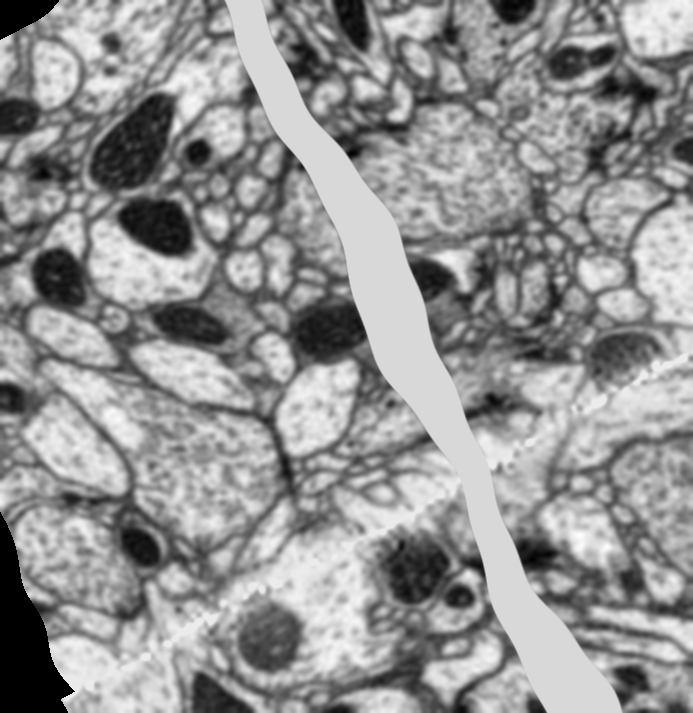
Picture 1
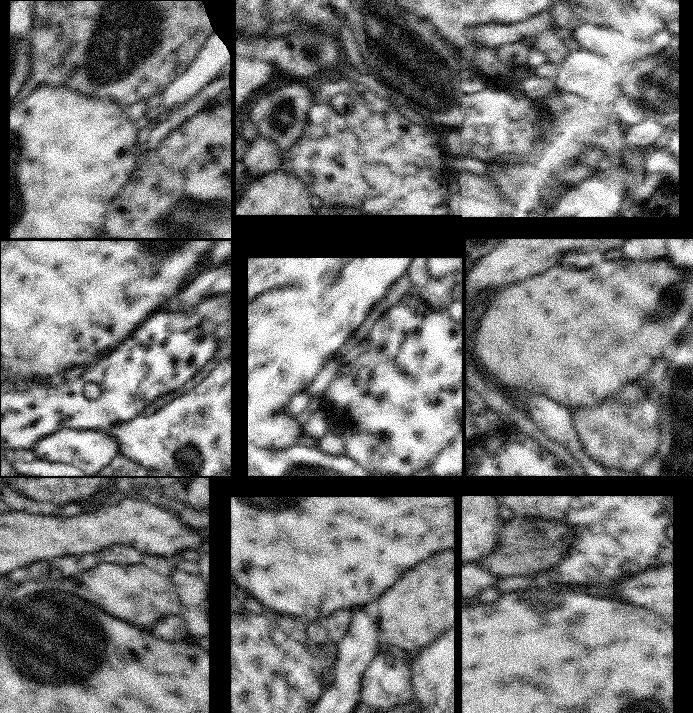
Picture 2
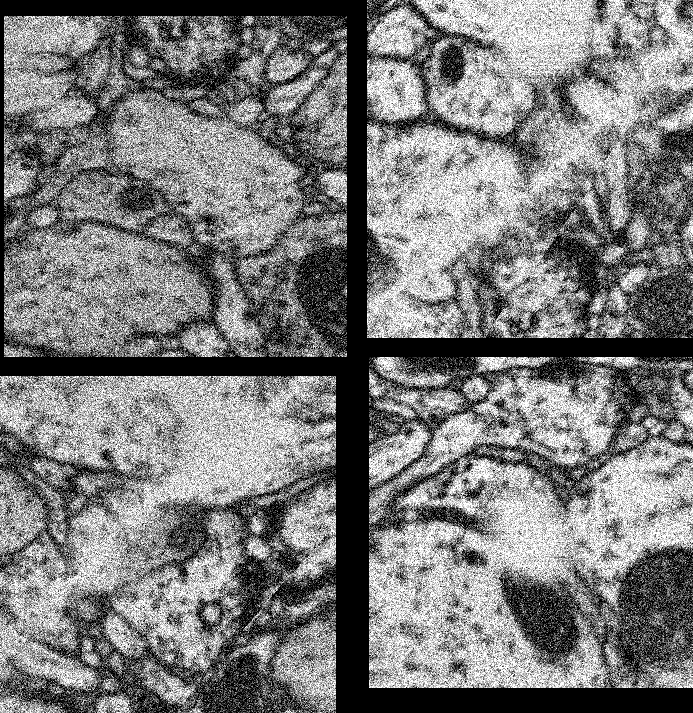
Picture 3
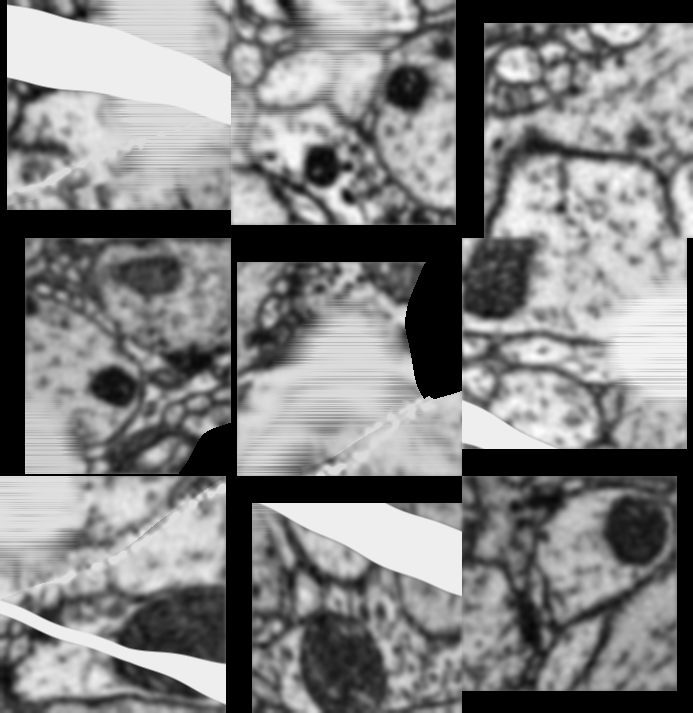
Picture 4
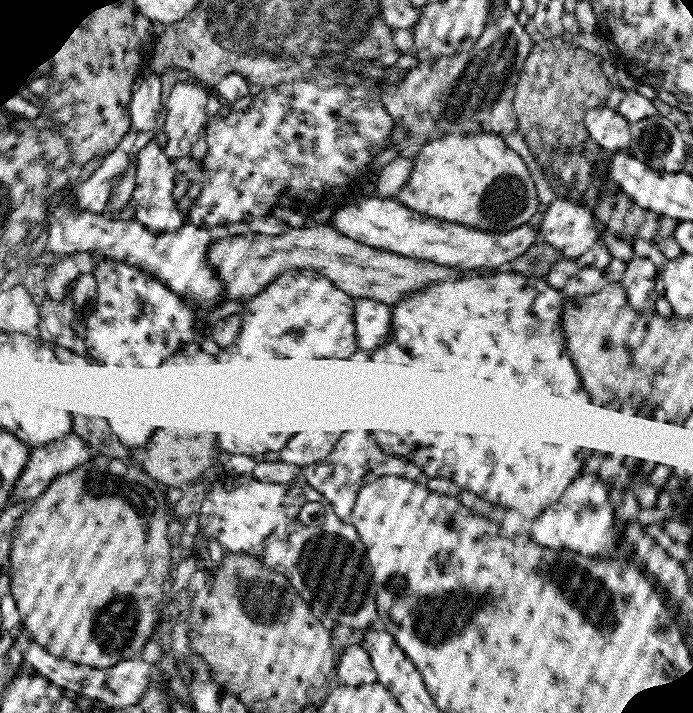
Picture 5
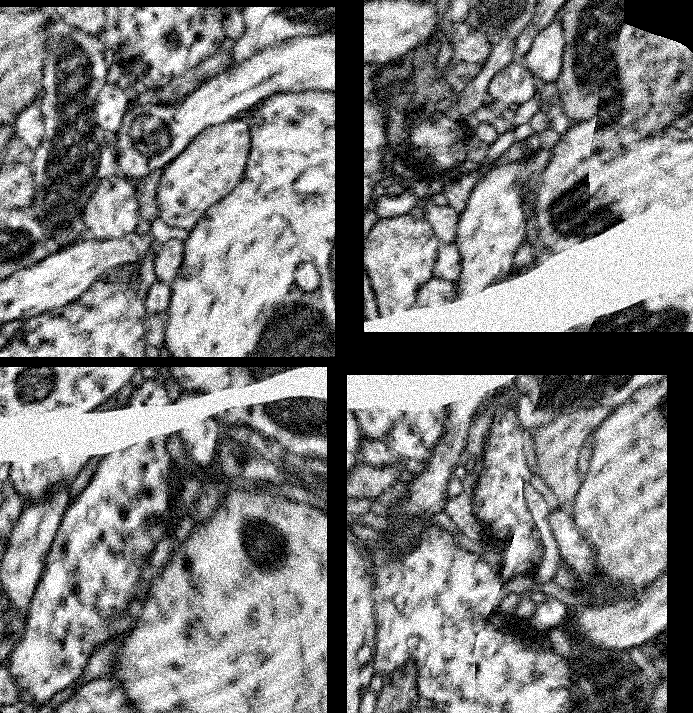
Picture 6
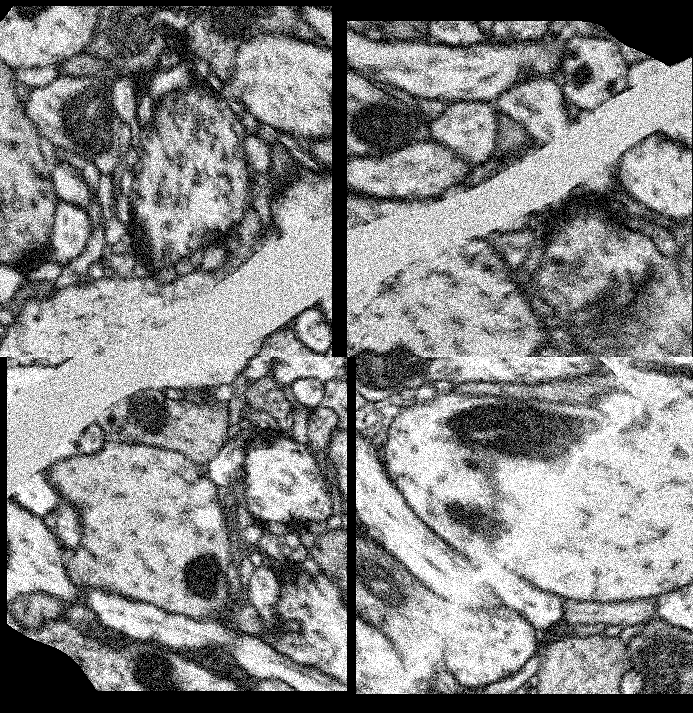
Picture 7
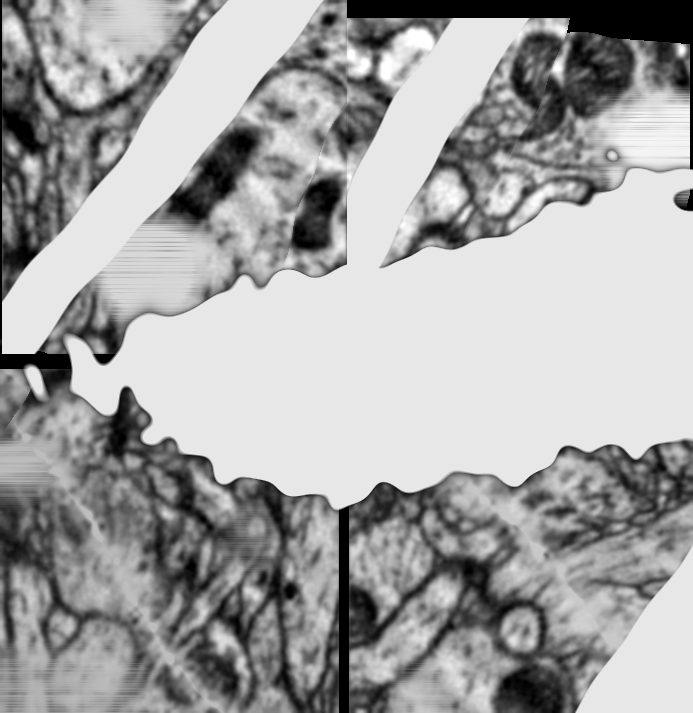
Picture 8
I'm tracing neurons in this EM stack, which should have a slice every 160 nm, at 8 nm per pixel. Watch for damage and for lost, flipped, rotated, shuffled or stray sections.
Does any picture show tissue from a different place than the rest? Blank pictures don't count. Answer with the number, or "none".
1

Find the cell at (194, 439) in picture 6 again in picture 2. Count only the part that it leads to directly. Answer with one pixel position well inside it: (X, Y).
(197, 288)

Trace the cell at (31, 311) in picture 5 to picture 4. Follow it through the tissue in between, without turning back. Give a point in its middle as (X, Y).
(247, 65)

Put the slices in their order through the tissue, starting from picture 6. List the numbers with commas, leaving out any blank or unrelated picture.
6, 2, 3, 7, 8, 5, 4

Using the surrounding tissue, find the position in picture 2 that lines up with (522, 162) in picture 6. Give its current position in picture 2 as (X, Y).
(489, 42)

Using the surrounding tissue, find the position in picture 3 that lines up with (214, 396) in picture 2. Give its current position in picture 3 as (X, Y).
(562, 437)

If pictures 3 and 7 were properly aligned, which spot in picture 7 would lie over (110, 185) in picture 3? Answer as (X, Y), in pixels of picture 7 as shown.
(182, 414)

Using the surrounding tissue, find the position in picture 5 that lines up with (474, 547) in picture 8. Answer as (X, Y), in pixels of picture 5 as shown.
(359, 211)

